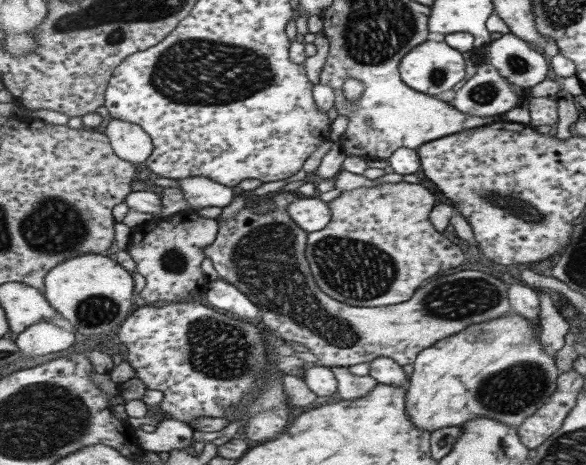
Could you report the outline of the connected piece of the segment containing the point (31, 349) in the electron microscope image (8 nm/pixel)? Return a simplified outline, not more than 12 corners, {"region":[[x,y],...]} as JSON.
{"region":[[42,320],[18,334],[22,357],[64,351],[74,329]]}

